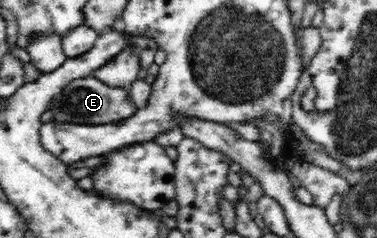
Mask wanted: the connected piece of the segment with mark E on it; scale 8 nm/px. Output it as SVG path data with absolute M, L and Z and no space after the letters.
M83 77L72 80L56 95L49 109L54 113L53 120L66 124L111 124L127 119L136 112L136 105L127 98L128 88L111 87L97 77Z

